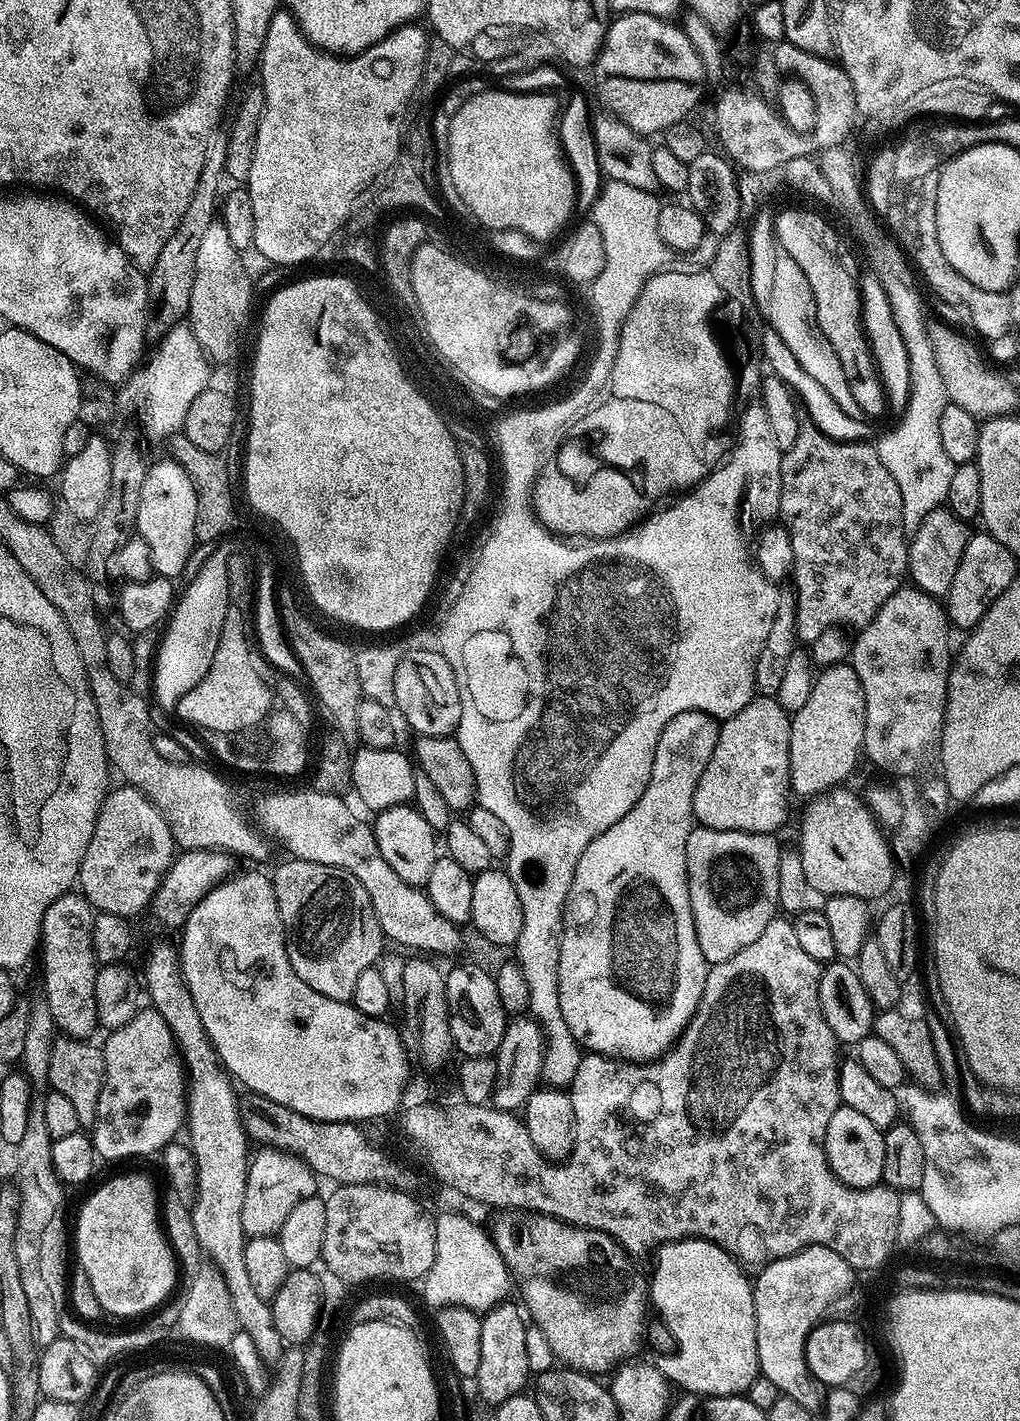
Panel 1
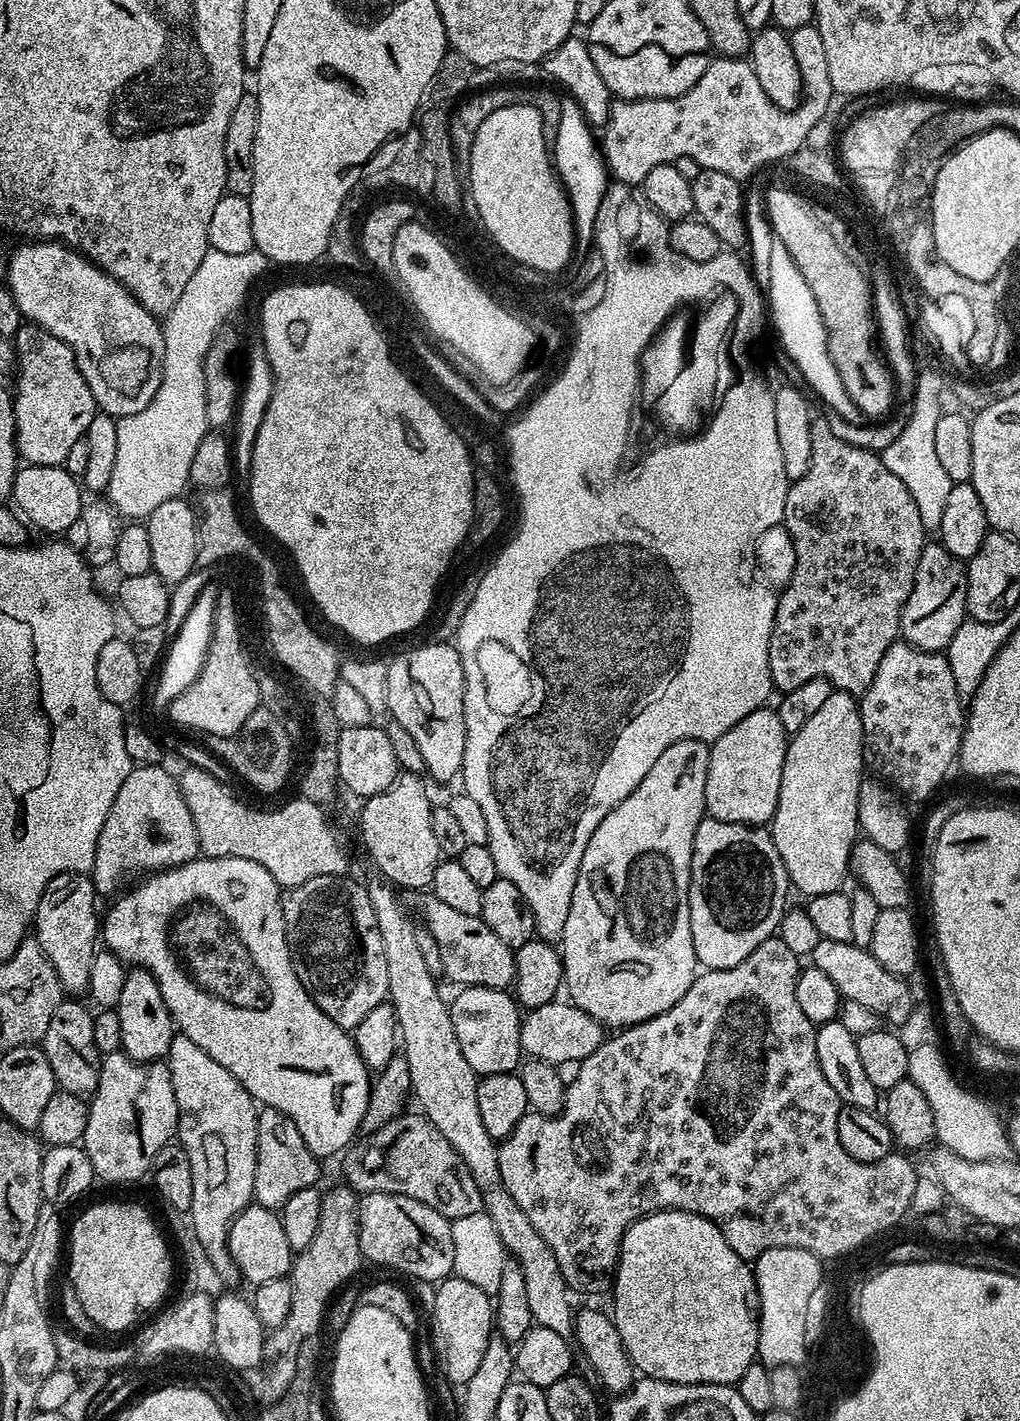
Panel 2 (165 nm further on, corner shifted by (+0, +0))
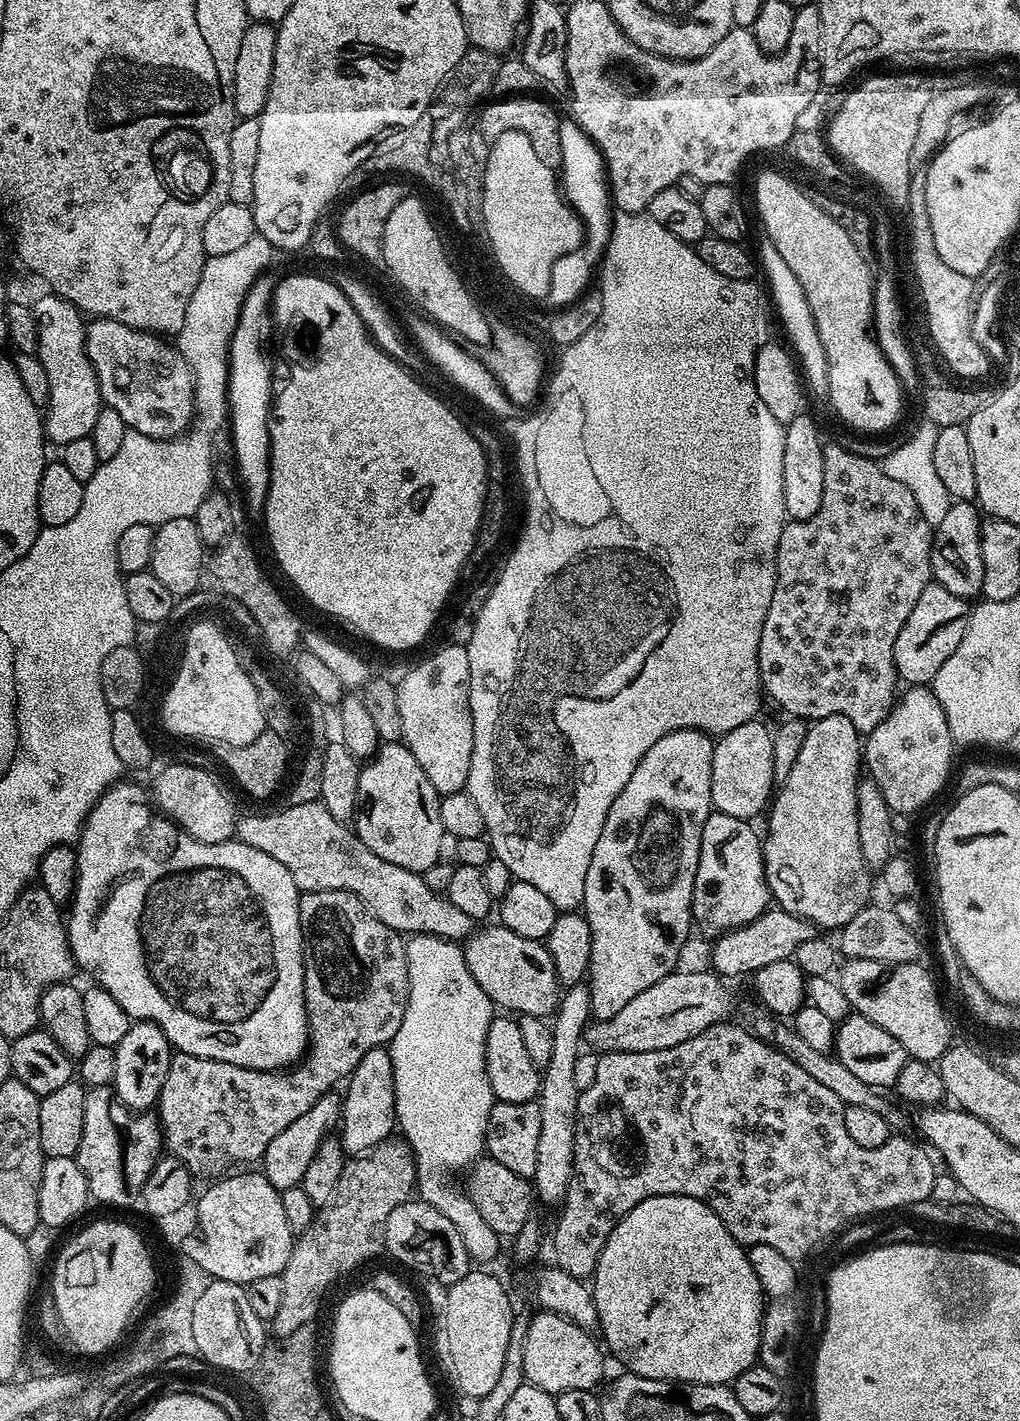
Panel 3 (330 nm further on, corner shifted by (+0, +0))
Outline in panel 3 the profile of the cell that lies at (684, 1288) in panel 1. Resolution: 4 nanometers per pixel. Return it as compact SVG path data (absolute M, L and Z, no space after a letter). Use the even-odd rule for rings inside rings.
M651 1196L638 1206L634 1206L614 1226L614 1230L606 1238L606 1246L602 1246L602 1254L598 1258L596 1271L590 1277L590 1287L594 1306L598 1310L599 1335L604 1335L603 1343L608 1343L607 1351L617 1356L625 1364L627 1371L634 1376L651 1380L670 1380L681 1384L723 1384L731 1385L733 1380L743 1372L750 1370L758 1360L760 1335L762 1334L766 1296L758 1282L758 1274L754 1274L754 1266L750 1266L745 1245L742 1245L726 1230L722 1218L710 1210L704 1201L689 1196Z

